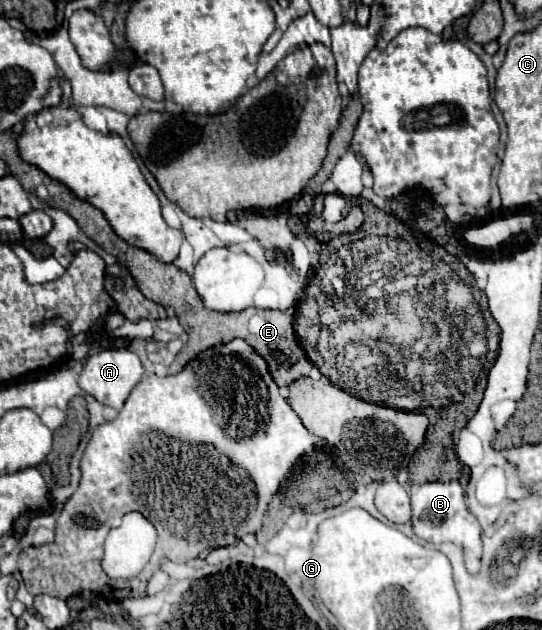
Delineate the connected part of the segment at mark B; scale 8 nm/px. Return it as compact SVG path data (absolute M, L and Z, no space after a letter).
M459 481L415 485L411 489L411 509L413 509L413 531L417 537L433 541L433 543L449 541L449 543L461 545L467 571L471 575L479 573L481 553L483 553L481 525L479 525L477 517L467 509L465 493L463 493L463 487L459 485Z

